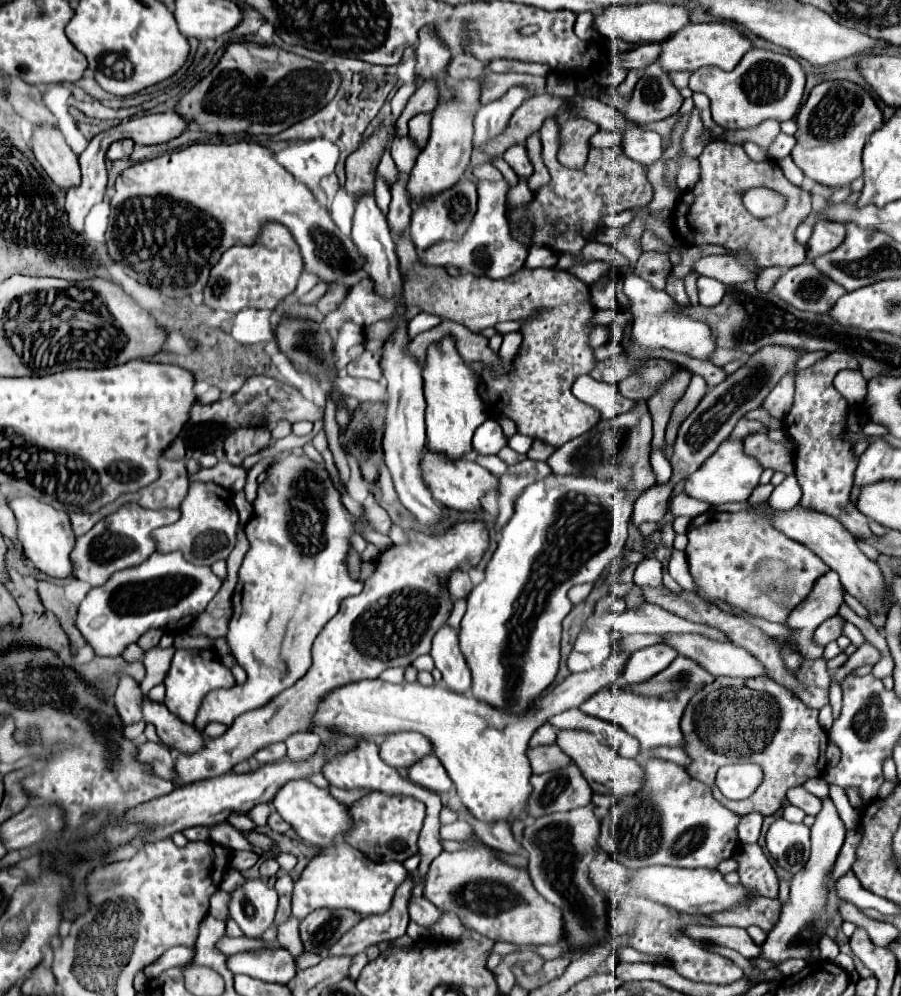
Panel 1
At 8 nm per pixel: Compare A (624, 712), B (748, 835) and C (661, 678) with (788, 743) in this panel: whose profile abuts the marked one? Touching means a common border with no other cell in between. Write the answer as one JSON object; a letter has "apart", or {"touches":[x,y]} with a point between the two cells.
{"A":{"touches":[681,717]},"B":{"touches":[752,812]},"C":{"touches":[706,684]}}

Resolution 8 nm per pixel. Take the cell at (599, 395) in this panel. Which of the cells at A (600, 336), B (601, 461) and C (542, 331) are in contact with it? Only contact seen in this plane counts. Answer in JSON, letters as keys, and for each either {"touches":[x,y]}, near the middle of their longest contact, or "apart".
{"A":"apart","B":{"touches":[627,411]},"C":{"touches":[586,403]}}

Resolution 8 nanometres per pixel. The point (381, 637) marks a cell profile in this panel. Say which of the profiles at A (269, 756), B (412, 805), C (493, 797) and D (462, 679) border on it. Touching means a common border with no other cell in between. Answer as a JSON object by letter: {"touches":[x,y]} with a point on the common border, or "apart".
{"A":{"touches":[266,746]},"B":"apart","C":{"touches":[335,689]},"D":{"touches":[434,636]}}

